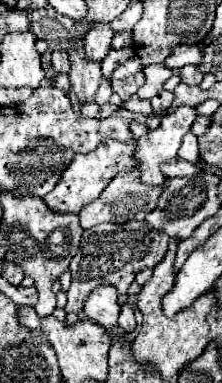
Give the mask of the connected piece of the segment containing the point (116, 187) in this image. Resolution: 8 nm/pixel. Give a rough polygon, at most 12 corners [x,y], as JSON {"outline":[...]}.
{"outline":[[116,175],[78,213],[82,229],[144,221],[164,187]]}

